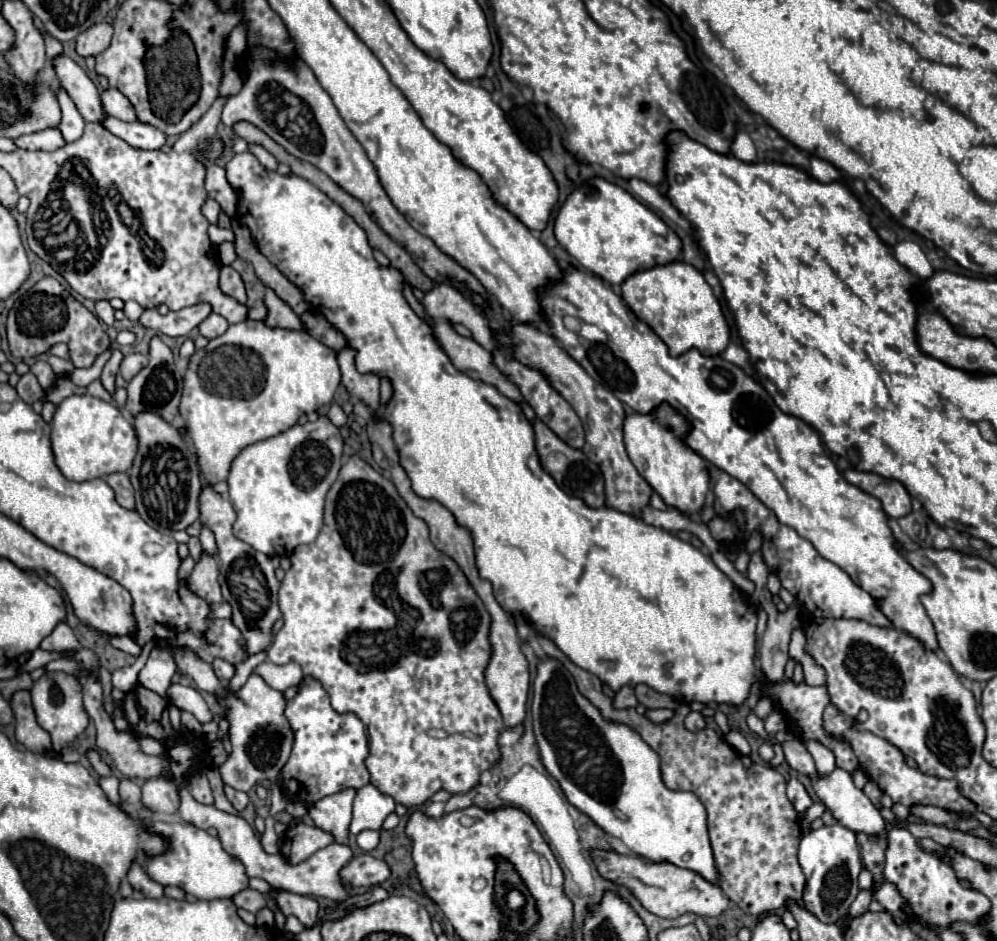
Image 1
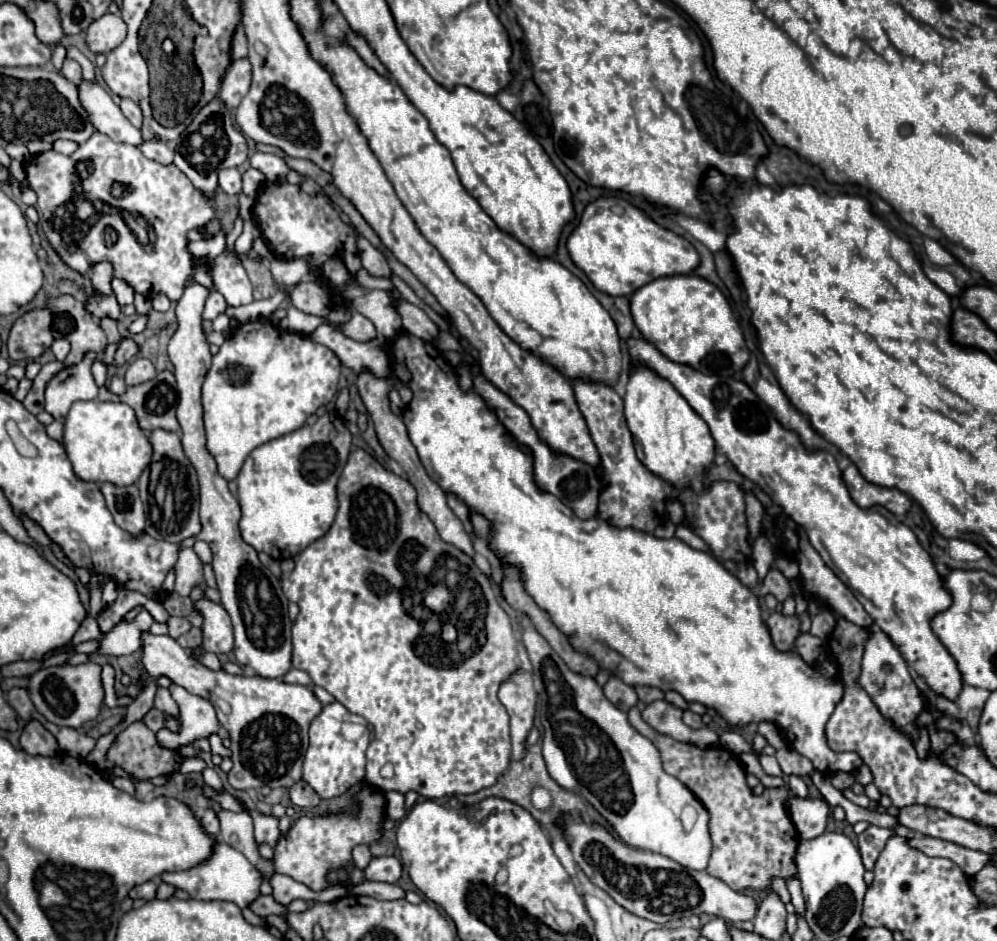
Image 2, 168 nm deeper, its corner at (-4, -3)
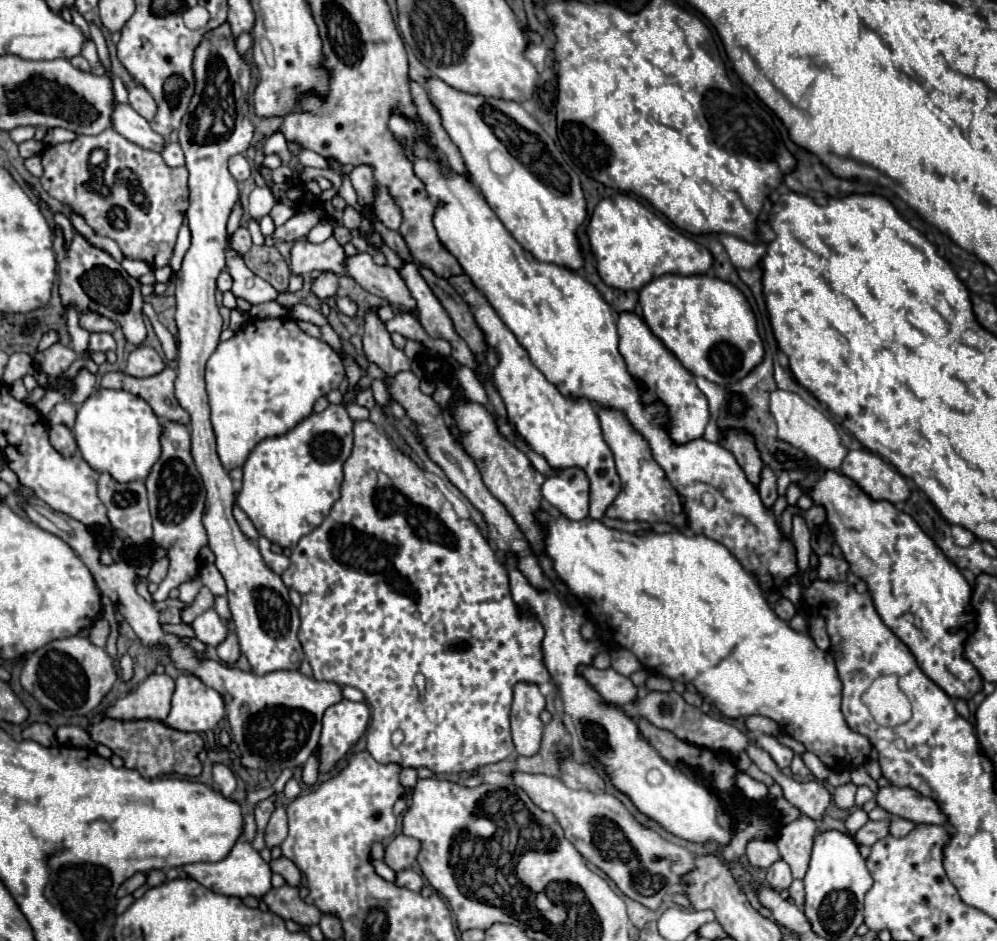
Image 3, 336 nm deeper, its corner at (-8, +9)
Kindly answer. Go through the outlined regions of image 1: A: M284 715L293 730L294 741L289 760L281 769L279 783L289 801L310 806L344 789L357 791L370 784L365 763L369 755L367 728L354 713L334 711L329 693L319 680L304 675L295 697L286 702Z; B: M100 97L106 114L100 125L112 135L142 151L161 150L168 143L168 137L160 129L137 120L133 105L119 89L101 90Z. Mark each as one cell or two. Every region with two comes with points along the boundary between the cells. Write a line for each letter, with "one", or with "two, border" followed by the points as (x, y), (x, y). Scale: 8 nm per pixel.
A: one
B: two, border (106, 115), (109, 114), (126, 121), (136, 120)

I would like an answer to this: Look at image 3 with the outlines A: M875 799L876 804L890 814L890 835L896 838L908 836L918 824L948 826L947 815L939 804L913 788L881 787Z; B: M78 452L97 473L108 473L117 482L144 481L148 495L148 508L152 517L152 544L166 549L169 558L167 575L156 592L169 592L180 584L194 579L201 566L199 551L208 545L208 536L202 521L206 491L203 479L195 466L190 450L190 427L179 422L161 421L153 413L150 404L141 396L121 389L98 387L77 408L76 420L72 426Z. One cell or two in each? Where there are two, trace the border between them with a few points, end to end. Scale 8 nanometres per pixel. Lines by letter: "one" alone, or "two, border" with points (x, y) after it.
A: two, border (891, 817), (895, 815), (904, 817), (917, 824)
B: two, border (163, 422), (159, 437), (160, 455), (149, 468), (144, 481)

